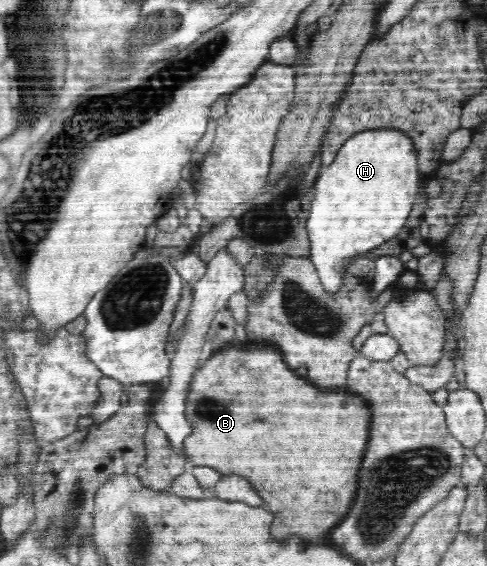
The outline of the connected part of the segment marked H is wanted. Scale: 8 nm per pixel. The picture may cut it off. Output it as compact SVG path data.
M396 128L367 129L355 133L342 144L334 162L319 171L307 220L309 258L329 295L335 296L340 289L344 289L345 267L356 256L366 255L402 231L419 197L421 186L416 148L412 140Z

